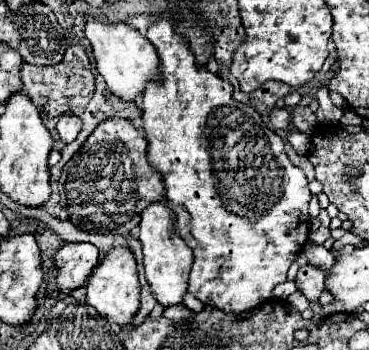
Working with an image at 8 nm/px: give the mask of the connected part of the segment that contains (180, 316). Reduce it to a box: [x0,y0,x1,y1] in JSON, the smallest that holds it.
[163,304,193,320]

